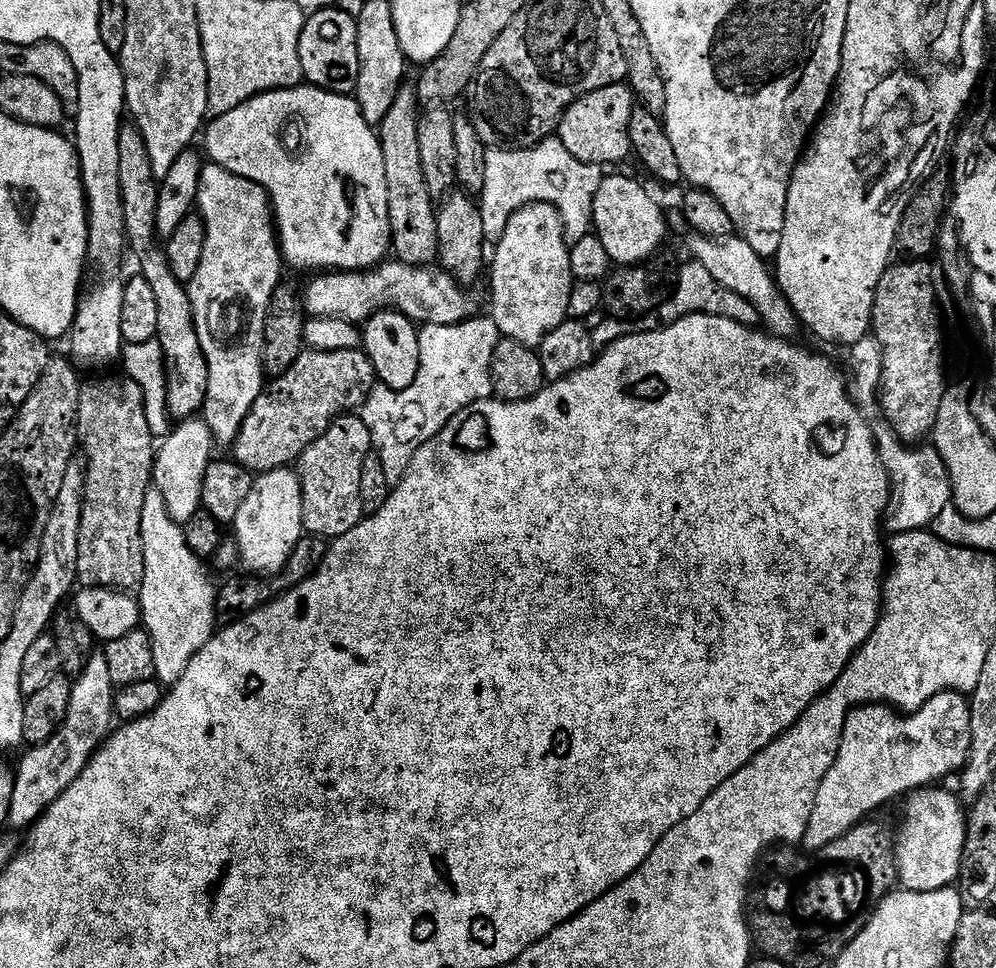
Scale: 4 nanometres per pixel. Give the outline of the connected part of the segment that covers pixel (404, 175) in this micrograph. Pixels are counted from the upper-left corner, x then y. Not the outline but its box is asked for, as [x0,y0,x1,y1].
[378,87,438,266]

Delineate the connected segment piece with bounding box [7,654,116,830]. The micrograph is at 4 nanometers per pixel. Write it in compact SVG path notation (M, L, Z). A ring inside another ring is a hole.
M93 654L86 662L86 666L80 672L80 675L72 680L69 706L66 707L65 718L64 721L61 722L59 730L46 742L31 745L31 747L27 749L29 752L21 758L20 765L18 763L15 765L16 781L14 782L14 795L10 797L10 812L7 822L9 829L29 829L32 824L39 820L42 813L80 777L82 770L86 770L86 766L91 762L92 756L96 753L96 749L99 748L110 735L110 729L114 724L112 707L114 706L115 697L116 693L114 691L114 685L110 680L106 658L103 654Z

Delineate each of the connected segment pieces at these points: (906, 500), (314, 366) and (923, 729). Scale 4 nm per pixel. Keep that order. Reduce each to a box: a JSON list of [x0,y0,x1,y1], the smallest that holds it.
[[872,422,952,534],[230,348,377,473],[802,692,971,854]]

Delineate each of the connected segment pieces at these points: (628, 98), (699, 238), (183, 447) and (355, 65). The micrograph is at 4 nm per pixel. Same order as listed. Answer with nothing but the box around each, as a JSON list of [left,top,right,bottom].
[[558,83,634,164],[688,234,798,338],[152,419,214,526],[298,6,359,93]]

